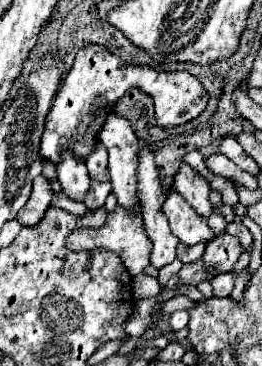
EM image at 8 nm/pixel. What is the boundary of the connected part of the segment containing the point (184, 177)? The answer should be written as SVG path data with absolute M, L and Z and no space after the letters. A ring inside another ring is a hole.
M183 164L175 176L173 188L201 214L201 218L209 218L213 212L213 204L209 200L209 184L203 176L199 176L189 164Z

